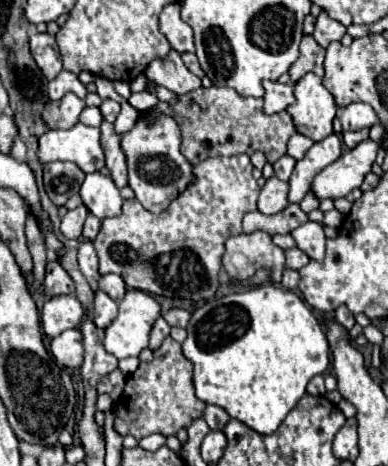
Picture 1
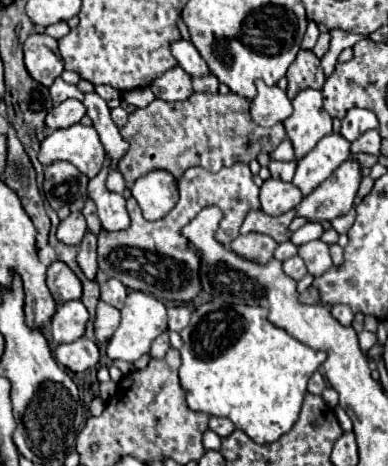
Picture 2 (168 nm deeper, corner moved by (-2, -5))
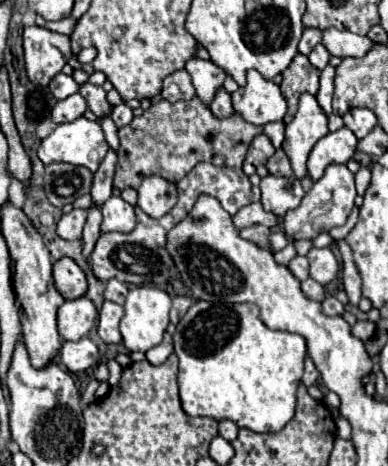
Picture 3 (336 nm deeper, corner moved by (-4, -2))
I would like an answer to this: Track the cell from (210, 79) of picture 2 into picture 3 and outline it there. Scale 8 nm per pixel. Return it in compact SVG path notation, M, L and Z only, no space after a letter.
M220 88L220 90L218 90L218 94L216 94L214 102L210 104L210 110L212 110L212 114L214 114L216 118L230 118L230 116L234 114L234 112L232 112L230 94L228 94L224 88Z

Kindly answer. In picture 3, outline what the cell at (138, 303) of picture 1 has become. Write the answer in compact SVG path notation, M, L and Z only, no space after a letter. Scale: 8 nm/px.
M134 286L130 288L126 296L124 308L126 308L126 314L120 320L120 332L124 338L124 346L130 352L146 352L152 346L158 346L168 326L168 312L172 308L172 298L164 290L154 288L154 286Z

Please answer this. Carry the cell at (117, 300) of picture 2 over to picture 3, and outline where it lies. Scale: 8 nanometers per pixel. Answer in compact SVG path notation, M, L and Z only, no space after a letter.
M116 278L108 280L106 284L106 292L104 292L104 298L110 300L110 302L116 302L116 304L124 304L124 298L128 294L128 286Z

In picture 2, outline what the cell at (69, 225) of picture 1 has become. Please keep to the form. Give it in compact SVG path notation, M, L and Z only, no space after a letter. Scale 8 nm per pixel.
M70 213L58 227L58 241L64 245L78 245L86 235L86 219L82 213Z

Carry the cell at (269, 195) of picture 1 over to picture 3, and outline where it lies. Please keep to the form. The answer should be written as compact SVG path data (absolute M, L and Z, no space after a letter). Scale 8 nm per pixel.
M272 174L262 178L260 192L262 192L264 210L274 212L280 218L288 210L294 210L306 194L304 188L302 188L302 182L298 178L294 178L294 176L278 178L278 176L272 176Z

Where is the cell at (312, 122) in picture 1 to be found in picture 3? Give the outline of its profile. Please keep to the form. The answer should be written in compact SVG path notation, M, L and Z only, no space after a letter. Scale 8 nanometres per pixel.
M312 94L300 96L294 120L286 126L282 150L286 152L296 178L306 178L306 160L312 146L328 134L328 118Z

